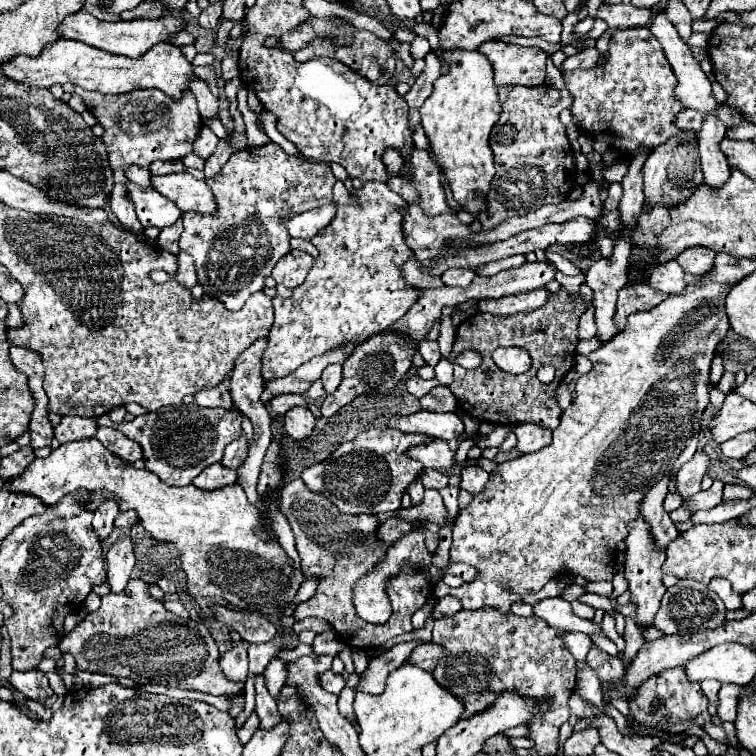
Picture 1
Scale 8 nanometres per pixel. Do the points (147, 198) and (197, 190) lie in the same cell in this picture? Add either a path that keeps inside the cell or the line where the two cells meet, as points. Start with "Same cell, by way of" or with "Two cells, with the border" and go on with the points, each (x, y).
Two cells, with the border (151, 187), (163, 195), (163, 197), (167, 197), (167, 199), (175, 203), (182, 213)

